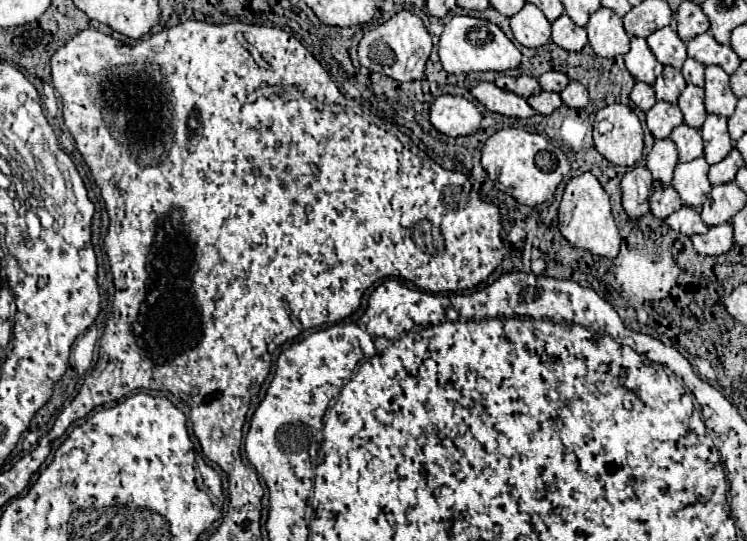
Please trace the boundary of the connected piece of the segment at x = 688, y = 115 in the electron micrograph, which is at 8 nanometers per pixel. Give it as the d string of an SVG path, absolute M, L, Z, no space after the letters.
M686 85L686 89L678 97L678 107L680 107L682 115L684 115L684 123L688 127L700 129L704 119L706 119L704 89L696 87L696 85Z

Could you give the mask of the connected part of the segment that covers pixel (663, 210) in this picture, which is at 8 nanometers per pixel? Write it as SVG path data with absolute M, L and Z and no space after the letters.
M668 187L668 189L656 189L650 197L650 211L656 219L666 219L668 215L672 215L674 211L678 211L682 207L680 195L676 193L676 189Z

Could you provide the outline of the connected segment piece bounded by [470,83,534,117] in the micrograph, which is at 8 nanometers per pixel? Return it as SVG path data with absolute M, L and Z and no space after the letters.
M480 83L470 93L492 113L500 113L508 117L532 117L534 115L534 109L528 105L524 97L504 91L496 87L494 83Z

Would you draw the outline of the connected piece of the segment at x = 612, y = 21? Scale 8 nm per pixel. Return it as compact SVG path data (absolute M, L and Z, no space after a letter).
M602 7L590 15L586 31L590 47L598 57L616 57L630 49L630 37L622 27L622 19L612 9Z

